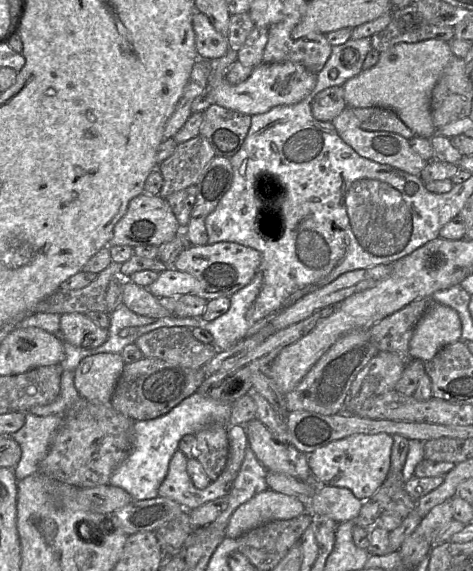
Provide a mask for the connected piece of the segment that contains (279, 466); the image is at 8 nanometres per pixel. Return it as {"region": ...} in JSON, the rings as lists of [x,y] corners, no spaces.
{"region":[[[257,419],[249,421],[244,427],[248,446],[268,471],[287,474],[303,482],[309,482],[312,473],[308,464],[308,454],[299,451],[290,443],[278,441]]]}

